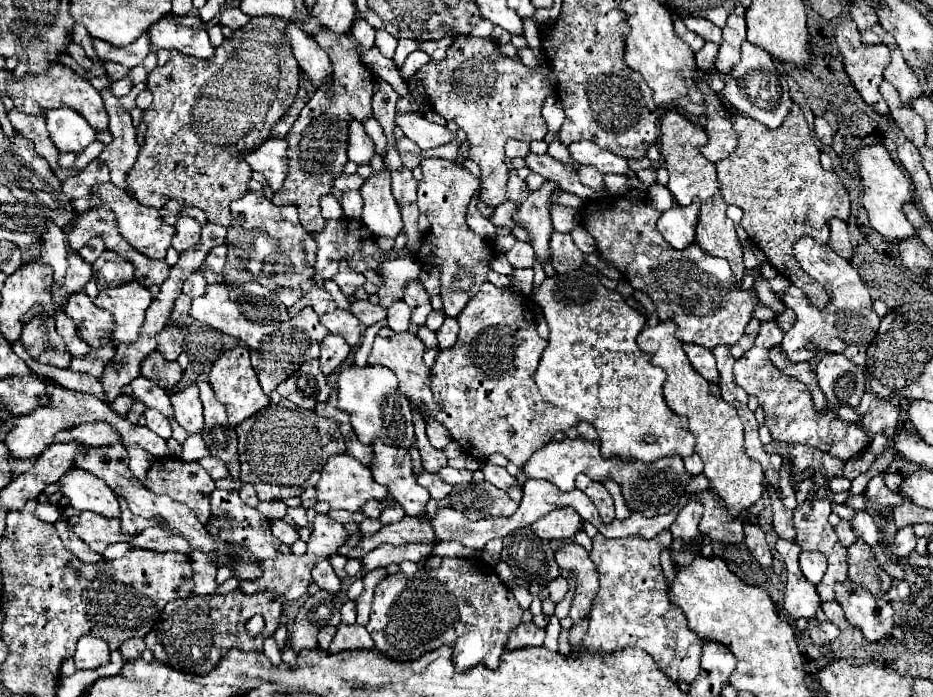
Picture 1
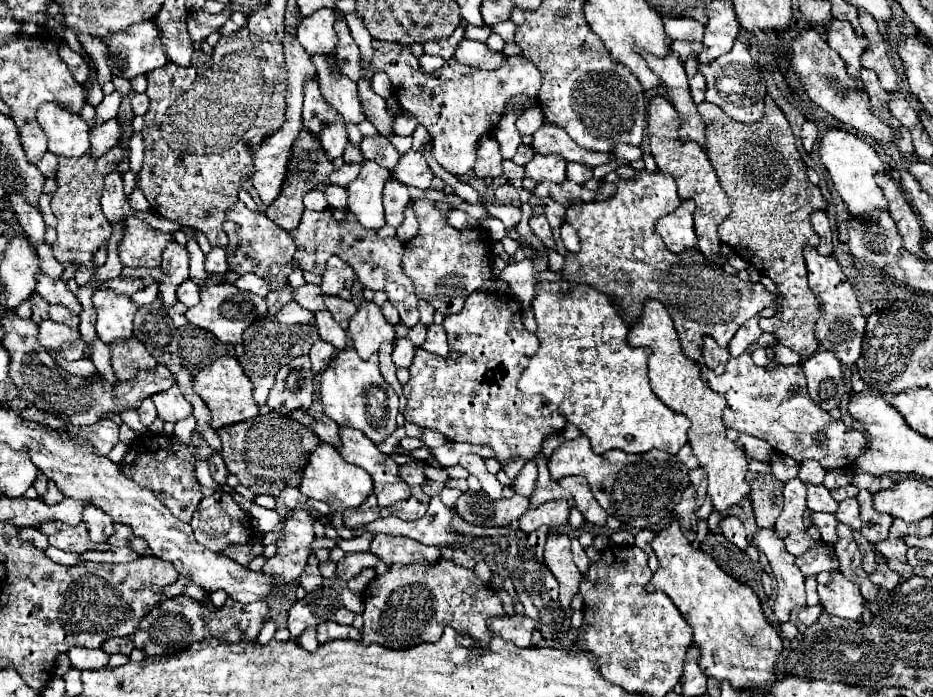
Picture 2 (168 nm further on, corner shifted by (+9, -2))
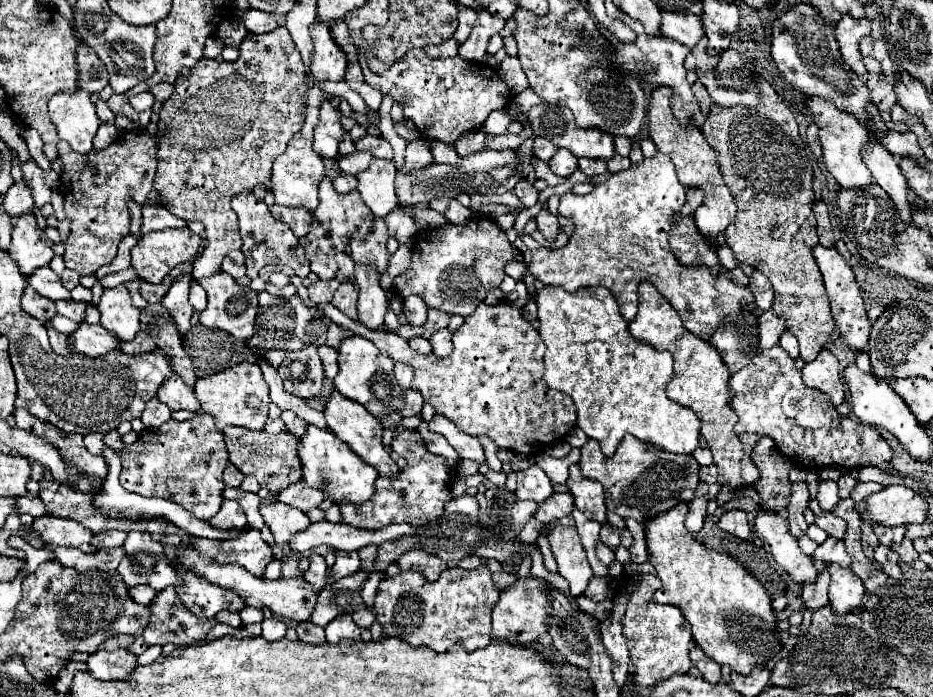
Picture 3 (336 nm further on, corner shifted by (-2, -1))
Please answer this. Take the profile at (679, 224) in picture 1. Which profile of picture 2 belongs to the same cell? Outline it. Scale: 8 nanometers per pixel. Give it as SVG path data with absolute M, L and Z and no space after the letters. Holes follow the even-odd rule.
M682 200L682 204L672 214L658 220L656 232L662 236L670 252L678 254L686 248L696 248L696 232L694 232L692 214L694 214L694 202Z

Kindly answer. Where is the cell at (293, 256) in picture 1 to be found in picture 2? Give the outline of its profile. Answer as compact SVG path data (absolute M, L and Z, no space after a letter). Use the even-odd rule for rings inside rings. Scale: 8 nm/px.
M240 200L232 208L228 208L226 220L224 220L224 232L228 236L228 246L226 246L228 270L240 276L246 272L252 272L258 278L264 278L266 282L274 282L276 290L270 290L266 300L270 304L278 302L278 296L288 282L288 274L298 268L298 262L294 260L296 246L294 246L292 236L284 228L274 224L266 214L248 210L246 204Z

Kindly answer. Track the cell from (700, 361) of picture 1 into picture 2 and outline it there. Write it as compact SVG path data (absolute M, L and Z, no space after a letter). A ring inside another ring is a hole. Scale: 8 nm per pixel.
M742 354L738 358L730 358L724 374L720 376L714 374L706 364L700 364L700 374L714 392L728 400L724 410L726 428L748 432L760 440L766 440L776 452L786 454L796 462L812 458L820 462L824 470L850 468L860 452L864 452L864 446L868 446L868 440L862 432L848 428L840 420L836 422L808 396L806 376L800 364L766 370L756 366L750 354Z

